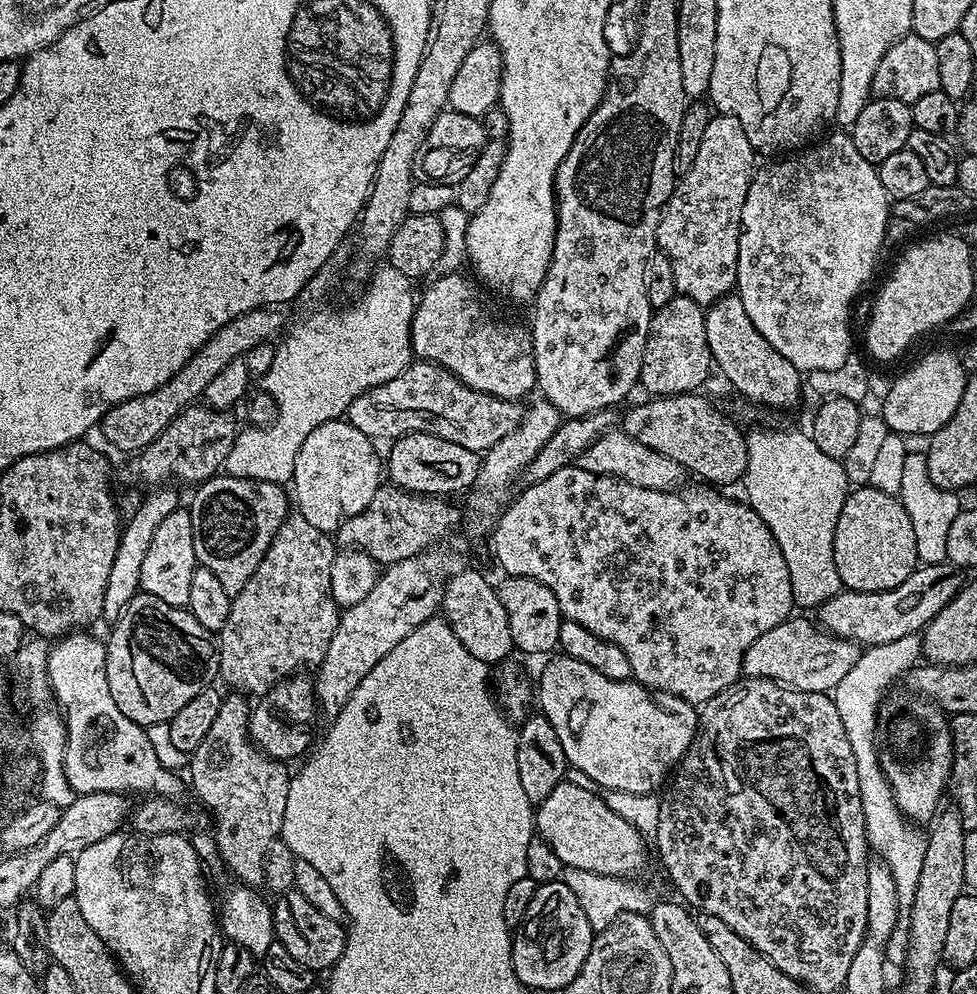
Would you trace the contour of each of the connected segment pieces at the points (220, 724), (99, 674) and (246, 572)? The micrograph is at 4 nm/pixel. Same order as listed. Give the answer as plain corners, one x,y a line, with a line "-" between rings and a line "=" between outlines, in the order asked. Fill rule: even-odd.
228,694
221,699
218,706
218,714
214,717
214,723
210,725
210,731
206,734
206,738
202,738
202,742
198,745
198,750
190,753
190,771
192,770
192,784
190,780
190,788
196,791
196,796
202,803
208,807
207,815
210,817
211,827
214,829
216,838
216,845
220,854
220,860
223,867
229,868
237,877
235,878
239,883
247,884
250,888
259,889
264,883
264,863
266,862
266,850
270,850
270,846
284,831
284,815
286,814
286,798
288,797
288,782
290,779
289,765
282,760
275,760
272,756
267,756
266,753
260,751
256,746
255,740
248,735
248,714
250,711
250,704
247,704
245,697
240,694
=
77,630
75,632
69,632
67,636
59,637
51,645
48,652
48,671
46,675
46,683
51,688
51,694
56,697
56,702
63,713
65,726
68,730
68,737
65,744
65,774
68,779
69,786
73,790
81,795
86,794
98,794
99,792
118,792
121,794
133,794
132,792
144,792
140,794
151,794
153,796
164,796
167,798
176,798
181,794
180,791
186,788
186,784
179,780
177,773
166,766
162,766
162,763
158,760
156,754
154,754
154,748
150,744
150,738
147,737
145,732
145,725
135,724
130,722
130,718
126,718
126,714
122,714
122,710
118,710
117,704
114,703
114,697
110,694
110,682
106,682
106,644
103,639
99,640
96,636
87,636
89,633
84,630
=
217,474
193,491
196,493
192,496
190,511
196,562
222,582
228,596
237,596
244,589
250,574
258,570
274,534
278,534
289,516
290,496
284,491
283,484
234,478
227,474

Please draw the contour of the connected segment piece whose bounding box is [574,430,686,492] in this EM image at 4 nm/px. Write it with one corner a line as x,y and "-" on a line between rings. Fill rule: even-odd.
609,430
601,434
598,439
574,461
575,467
586,470
590,474
603,476
617,476
620,480
630,482
639,488
649,488
659,492
671,492
683,485
686,479
684,468
674,458
666,458
666,454
658,454
658,450
650,450
650,446
642,446
642,442
634,442
630,434
623,430

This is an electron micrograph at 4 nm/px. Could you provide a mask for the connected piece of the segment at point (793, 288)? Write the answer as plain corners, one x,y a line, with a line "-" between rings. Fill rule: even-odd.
836,131
840,132
826,137
825,140
817,139
811,146
793,151
783,158
773,159
776,161
765,168
757,167
753,171
750,190
746,190
746,202
742,206
735,291
742,306
746,306
746,314
750,314
750,322
754,322
758,334
762,334
762,338
766,338
766,342
770,342
770,346
774,346
774,350
778,350
778,354
782,354
782,358
786,358
786,362
794,365
801,374
814,370
834,370
835,367
842,366
848,354
853,351
852,332
848,329
852,299
859,294
860,287
871,278
872,271
876,268
876,259
880,256
880,247
884,244
884,235
888,232
888,220
890,221
890,197
882,186
877,165
862,158
847,131

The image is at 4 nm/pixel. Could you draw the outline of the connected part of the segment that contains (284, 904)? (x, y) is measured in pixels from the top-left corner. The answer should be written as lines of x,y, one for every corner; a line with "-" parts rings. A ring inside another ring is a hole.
295,890
281,892
275,900
271,909
273,930
278,943
286,946
286,951
297,962
302,962
302,966
309,968
313,974
320,974
323,968
324,971
331,970
338,962
338,958
342,958
345,925
334,918
326,918
322,910
310,906
310,902
306,902
306,898
302,898
302,894
298,894

